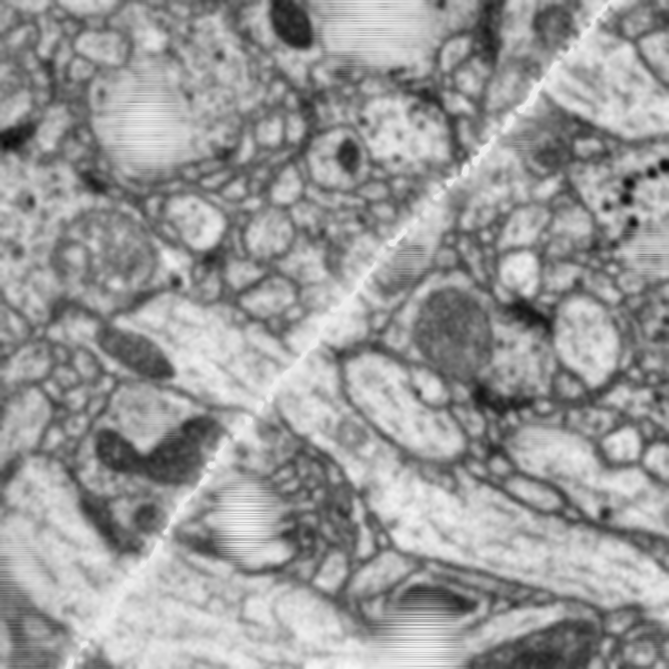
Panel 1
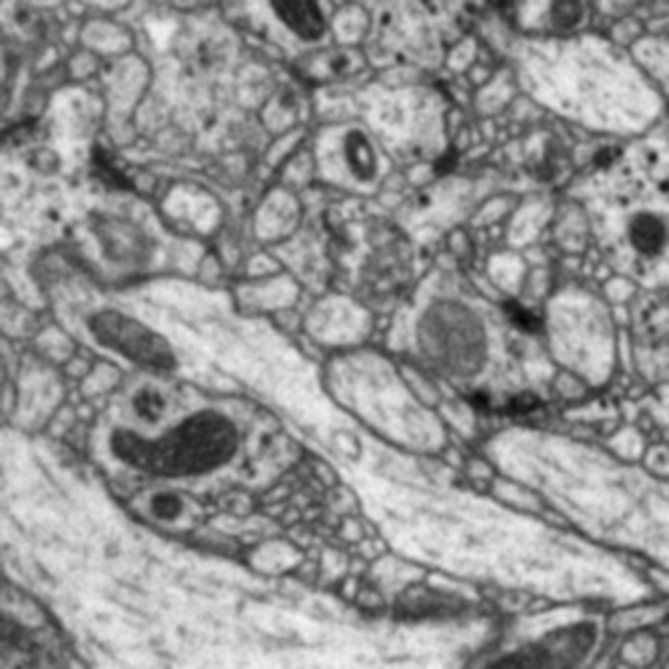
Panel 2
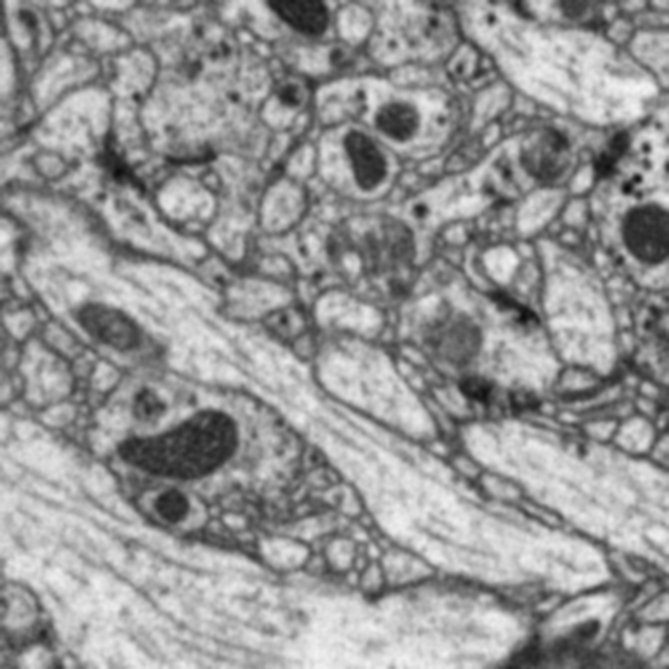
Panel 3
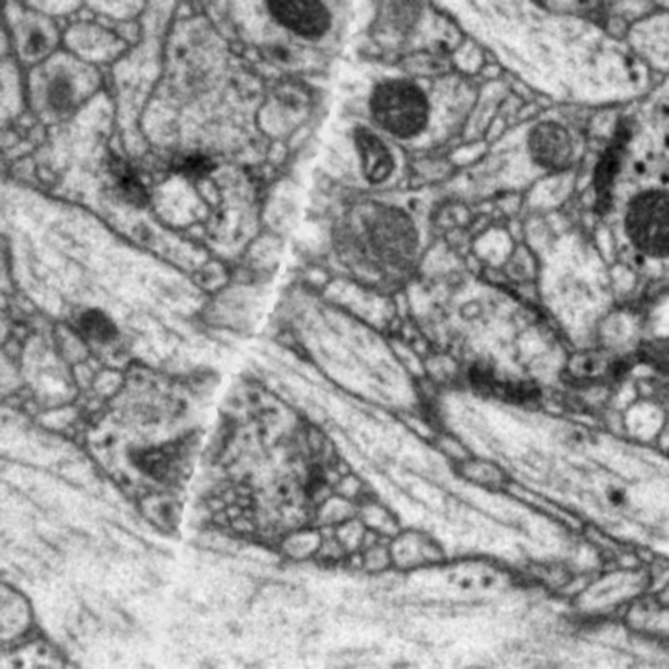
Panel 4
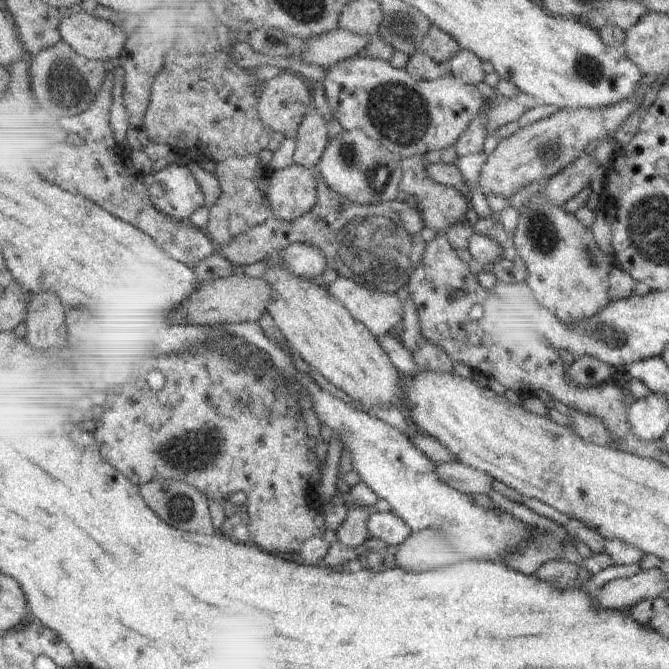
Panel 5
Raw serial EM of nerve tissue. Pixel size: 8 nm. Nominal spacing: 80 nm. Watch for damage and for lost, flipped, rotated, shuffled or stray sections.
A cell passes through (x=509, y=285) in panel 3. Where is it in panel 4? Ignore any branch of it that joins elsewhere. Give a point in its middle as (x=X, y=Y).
(x=496, y=247)

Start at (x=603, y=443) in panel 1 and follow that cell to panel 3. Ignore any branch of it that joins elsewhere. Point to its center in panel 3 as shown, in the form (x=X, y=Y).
(x=638, y=436)

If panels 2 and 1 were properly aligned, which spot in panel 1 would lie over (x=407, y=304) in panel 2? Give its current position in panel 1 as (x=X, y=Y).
(x=413, y=296)

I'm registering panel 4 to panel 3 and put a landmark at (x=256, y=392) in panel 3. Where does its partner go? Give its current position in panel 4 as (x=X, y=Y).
(x=257, y=383)

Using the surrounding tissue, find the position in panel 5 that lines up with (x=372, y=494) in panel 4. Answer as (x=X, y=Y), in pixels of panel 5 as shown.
(x=370, y=503)

